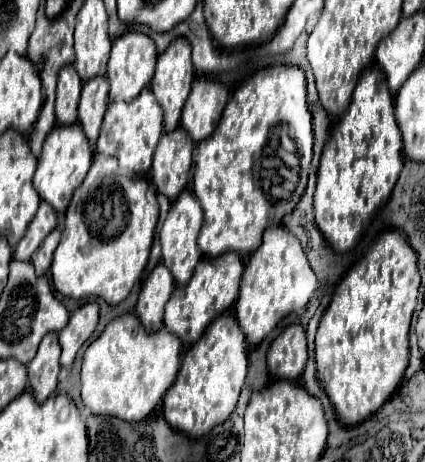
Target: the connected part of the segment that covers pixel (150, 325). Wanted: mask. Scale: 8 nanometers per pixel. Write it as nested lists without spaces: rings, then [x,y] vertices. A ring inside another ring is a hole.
[[[157,264],[155,270],[143,282],[137,302],[137,316],[147,332],[157,332],[163,326],[163,308],[175,288],[173,276],[165,264]]]

